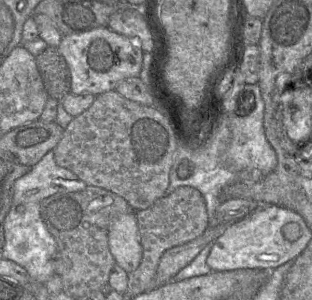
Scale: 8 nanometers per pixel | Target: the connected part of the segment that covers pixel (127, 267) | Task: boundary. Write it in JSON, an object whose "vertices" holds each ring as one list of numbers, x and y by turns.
{"vertices":[[135,212,120,214,110,223,108,245,115,262,127,273,134,271,142,259,142,246]]}

